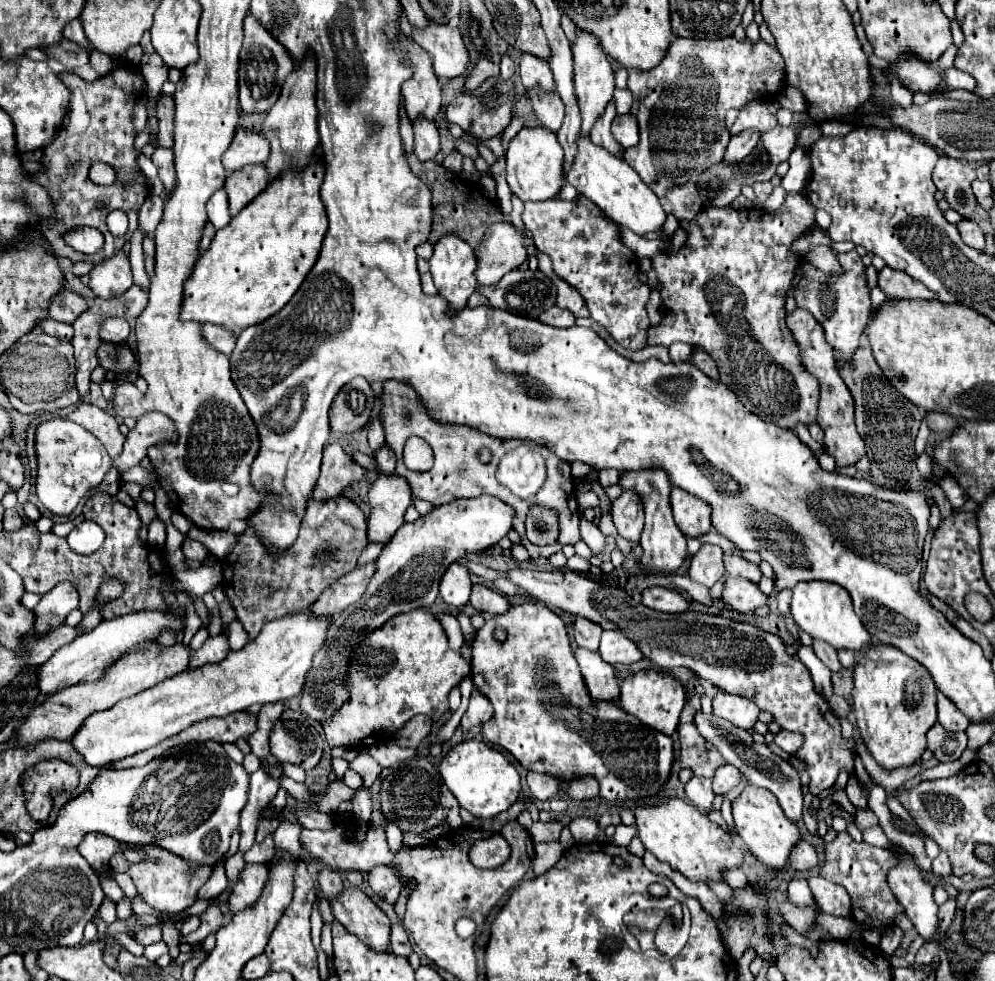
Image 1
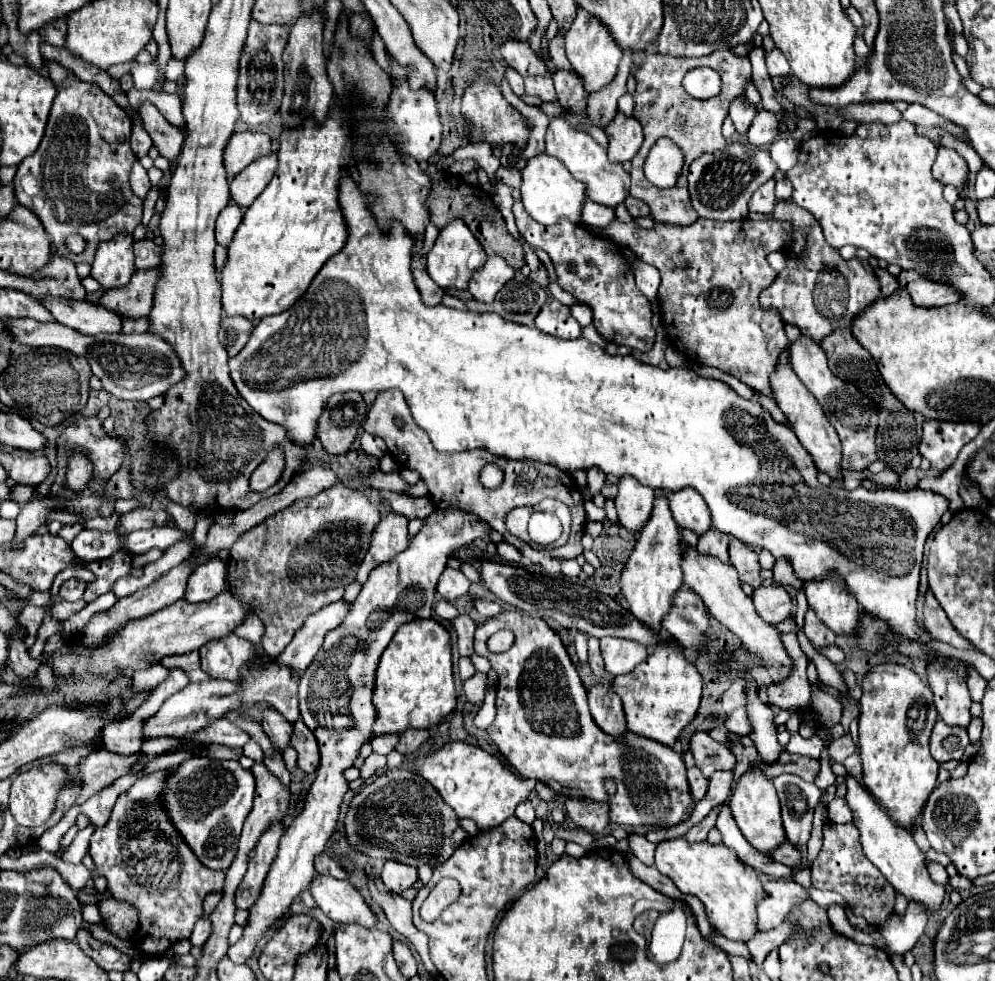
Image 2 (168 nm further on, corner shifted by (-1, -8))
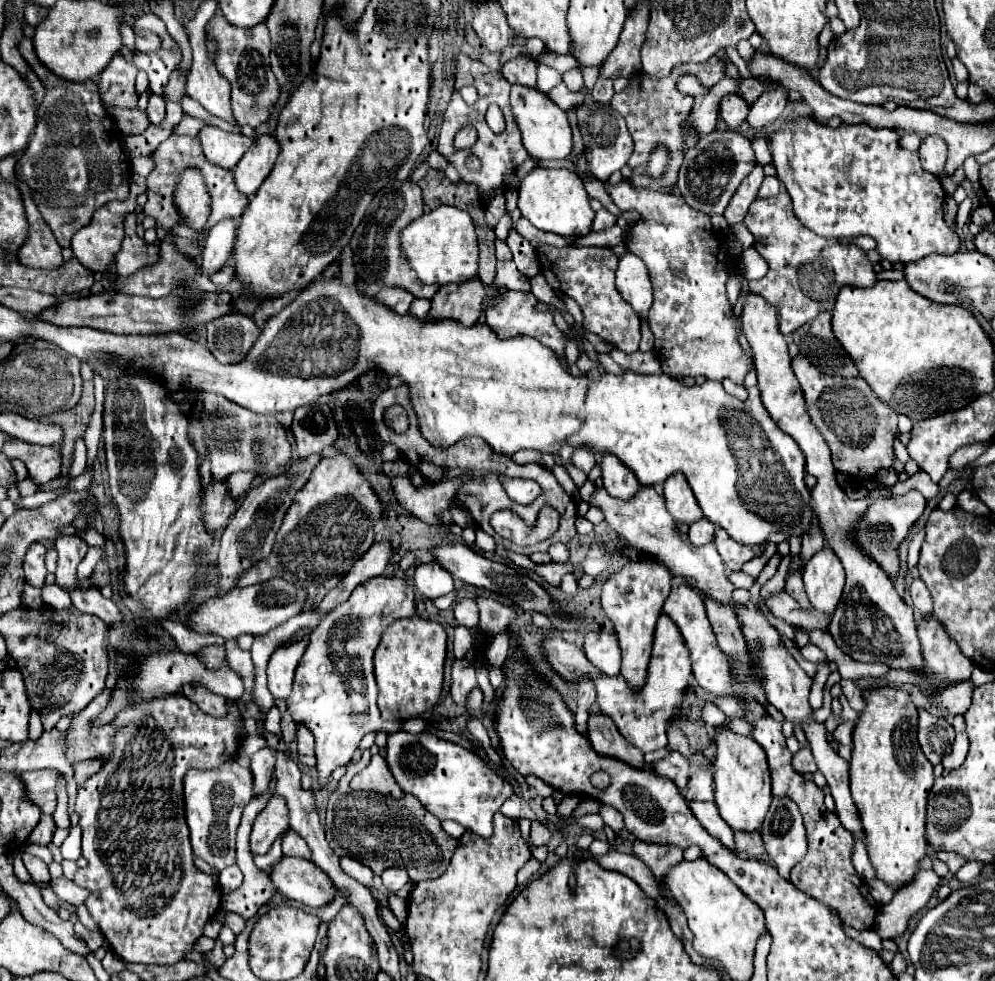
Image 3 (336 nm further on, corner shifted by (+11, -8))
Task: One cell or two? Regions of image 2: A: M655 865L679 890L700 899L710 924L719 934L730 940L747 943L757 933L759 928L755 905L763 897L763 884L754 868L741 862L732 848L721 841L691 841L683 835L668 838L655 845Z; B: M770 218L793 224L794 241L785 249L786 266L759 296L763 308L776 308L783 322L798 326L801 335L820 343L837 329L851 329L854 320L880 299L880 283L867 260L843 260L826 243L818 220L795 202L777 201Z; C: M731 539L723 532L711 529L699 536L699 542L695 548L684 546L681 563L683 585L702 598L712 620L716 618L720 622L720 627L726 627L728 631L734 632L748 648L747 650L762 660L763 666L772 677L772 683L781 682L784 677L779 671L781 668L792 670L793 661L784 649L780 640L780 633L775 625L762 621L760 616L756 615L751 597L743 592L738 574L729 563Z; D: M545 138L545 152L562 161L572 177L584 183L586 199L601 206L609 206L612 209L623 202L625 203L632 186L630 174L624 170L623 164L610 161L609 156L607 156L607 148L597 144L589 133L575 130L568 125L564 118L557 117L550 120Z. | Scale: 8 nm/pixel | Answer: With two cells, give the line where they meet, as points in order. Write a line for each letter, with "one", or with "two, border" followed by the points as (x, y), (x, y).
A: one
B: one
C: two, border (694, 549), (700, 554), (711, 555), (728, 563)
D: one

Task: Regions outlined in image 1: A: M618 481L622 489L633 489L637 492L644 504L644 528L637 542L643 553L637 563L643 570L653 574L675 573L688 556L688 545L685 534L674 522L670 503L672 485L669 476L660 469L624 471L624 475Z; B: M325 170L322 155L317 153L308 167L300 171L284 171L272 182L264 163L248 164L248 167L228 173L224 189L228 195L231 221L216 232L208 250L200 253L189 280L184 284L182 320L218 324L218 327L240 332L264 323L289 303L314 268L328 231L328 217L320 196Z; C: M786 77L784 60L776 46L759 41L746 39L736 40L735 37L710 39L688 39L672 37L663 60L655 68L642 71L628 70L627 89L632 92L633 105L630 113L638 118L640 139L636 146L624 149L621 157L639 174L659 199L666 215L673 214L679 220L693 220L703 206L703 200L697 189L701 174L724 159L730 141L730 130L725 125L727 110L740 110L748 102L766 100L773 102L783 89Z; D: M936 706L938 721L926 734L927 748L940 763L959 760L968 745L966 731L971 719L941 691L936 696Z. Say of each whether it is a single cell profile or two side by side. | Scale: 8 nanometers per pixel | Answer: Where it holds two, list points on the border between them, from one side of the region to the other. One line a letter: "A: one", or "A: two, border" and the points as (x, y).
A: one
B: two, border (271, 182), (252, 198), (232, 216)
C: one
D: two, border (938, 721), (943, 727), (951, 731), (965, 731)

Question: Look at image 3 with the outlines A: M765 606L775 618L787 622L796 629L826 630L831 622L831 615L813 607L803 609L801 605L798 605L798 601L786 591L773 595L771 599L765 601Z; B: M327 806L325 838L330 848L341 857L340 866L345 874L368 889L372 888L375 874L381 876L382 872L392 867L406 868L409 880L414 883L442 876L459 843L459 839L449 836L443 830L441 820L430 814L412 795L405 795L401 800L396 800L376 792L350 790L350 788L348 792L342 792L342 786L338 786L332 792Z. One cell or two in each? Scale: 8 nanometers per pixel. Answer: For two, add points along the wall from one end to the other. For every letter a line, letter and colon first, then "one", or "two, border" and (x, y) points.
A: one
B: two, border (341, 857), (352, 857), (361, 861), (374, 874)

